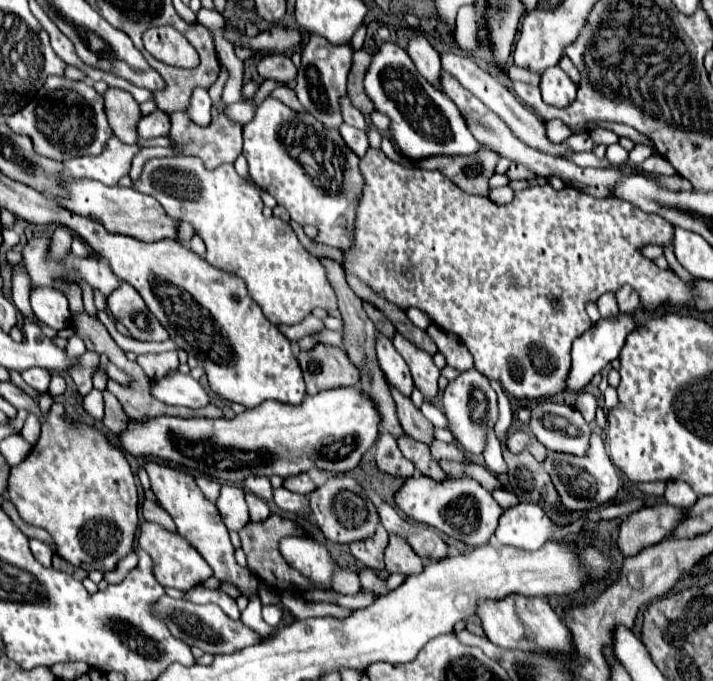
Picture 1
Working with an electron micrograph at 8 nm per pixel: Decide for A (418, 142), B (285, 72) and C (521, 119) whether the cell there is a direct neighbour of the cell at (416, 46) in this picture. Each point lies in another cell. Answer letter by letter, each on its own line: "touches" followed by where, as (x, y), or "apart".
A: touches (418, 70)
B: apart
C: touches (440, 63)

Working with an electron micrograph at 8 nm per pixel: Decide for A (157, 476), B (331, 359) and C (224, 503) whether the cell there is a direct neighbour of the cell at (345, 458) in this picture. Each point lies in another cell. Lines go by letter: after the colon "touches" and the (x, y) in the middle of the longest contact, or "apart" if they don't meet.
A: touches (167, 462)
B: touches (332, 387)
C: touches (232, 483)

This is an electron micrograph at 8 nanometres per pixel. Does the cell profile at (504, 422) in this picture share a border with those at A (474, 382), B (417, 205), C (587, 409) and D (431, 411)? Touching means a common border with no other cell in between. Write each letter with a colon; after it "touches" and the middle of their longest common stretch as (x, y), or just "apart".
A: touches (497, 400)
B: touches (500, 387)
C: apart
D: apart

